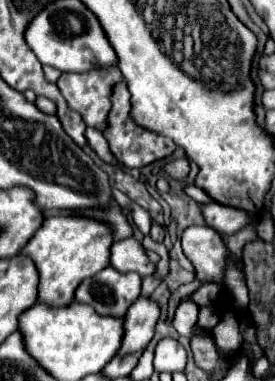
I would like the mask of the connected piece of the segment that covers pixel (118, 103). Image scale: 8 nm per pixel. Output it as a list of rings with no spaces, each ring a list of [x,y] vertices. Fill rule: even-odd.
[[[120,80],[120,84],[116,84],[116,88],[112,88],[110,100],[112,100],[112,112],[108,114],[108,124],[106,124],[102,134],[108,140],[112,154],[118,158],[118,162],[122,166],[142,168],[142,166],[152,164],[156,160],[168,158],[176,150],[176,144],[170,138],[148,132],[148,130],[144,130],[144,128],[140,128],[132,122],[132,118],[130,118],[130,92],[128,92],[128,86],[126,86],[126,80]]]

